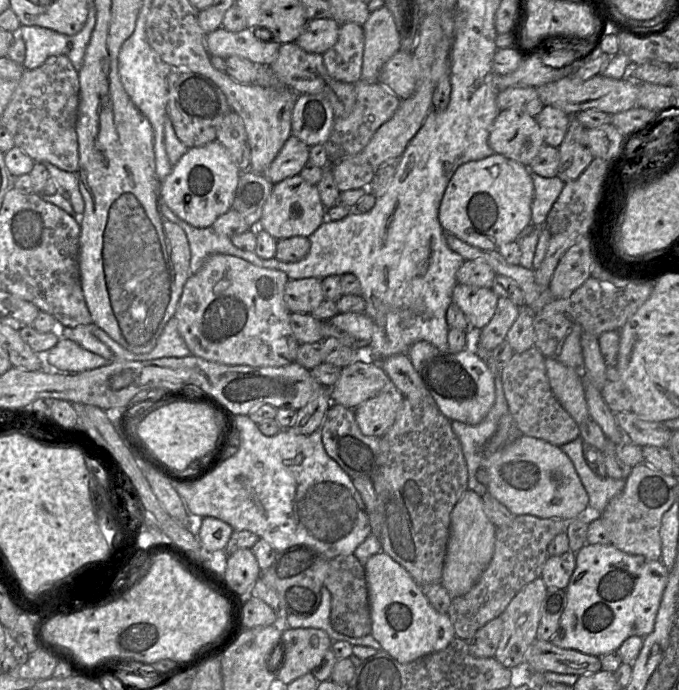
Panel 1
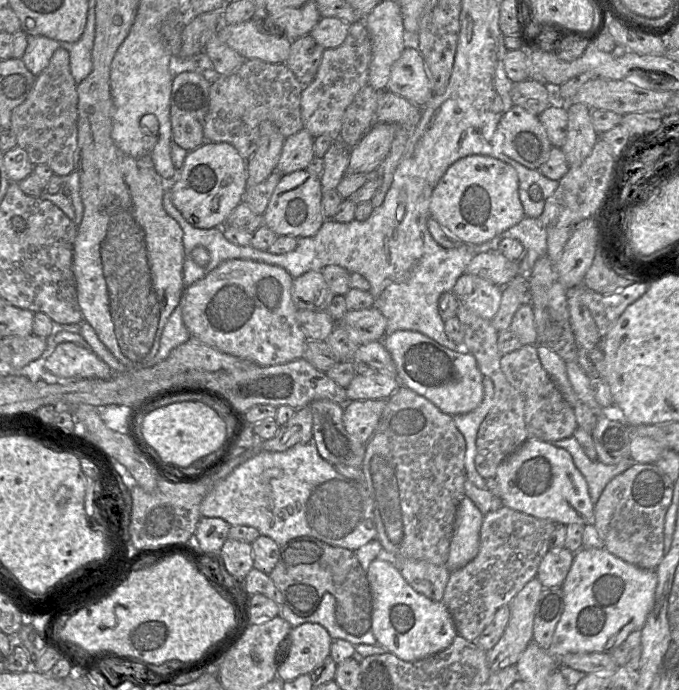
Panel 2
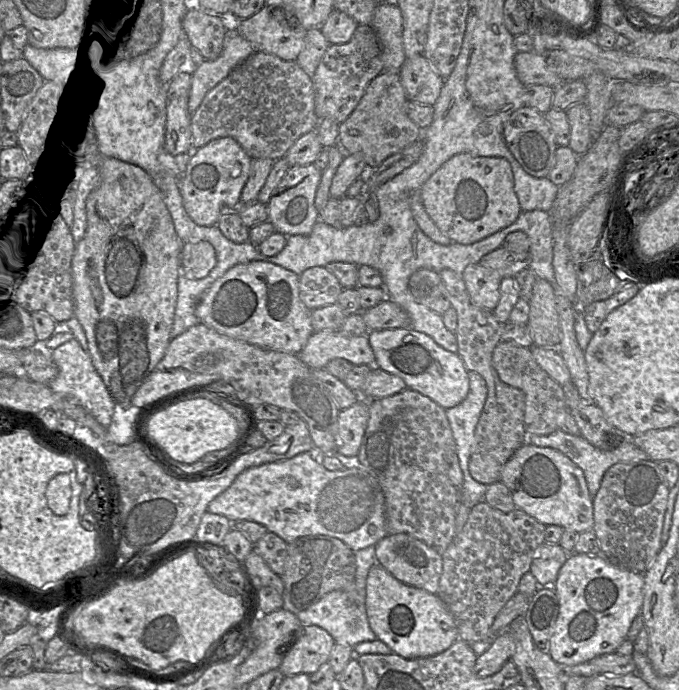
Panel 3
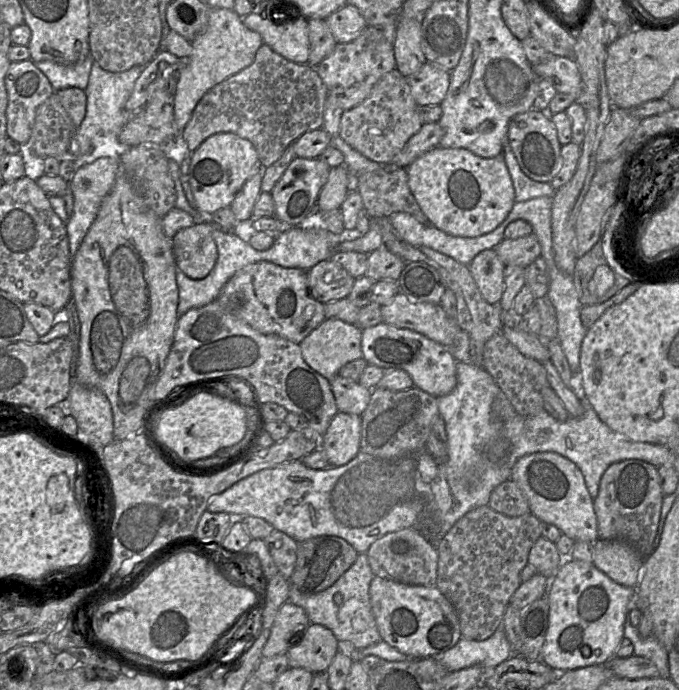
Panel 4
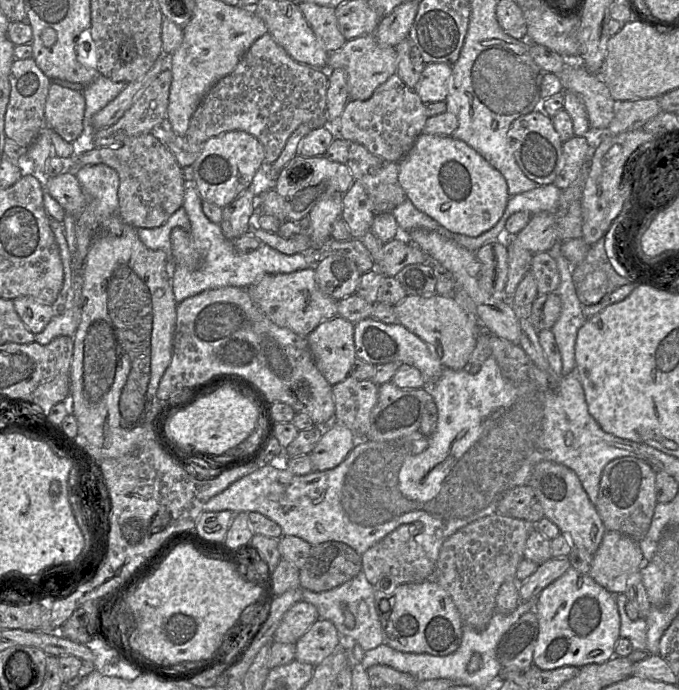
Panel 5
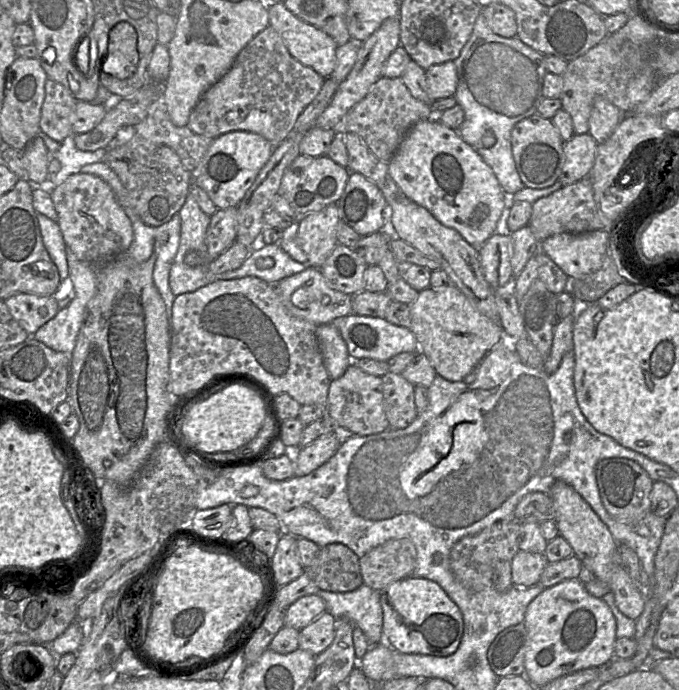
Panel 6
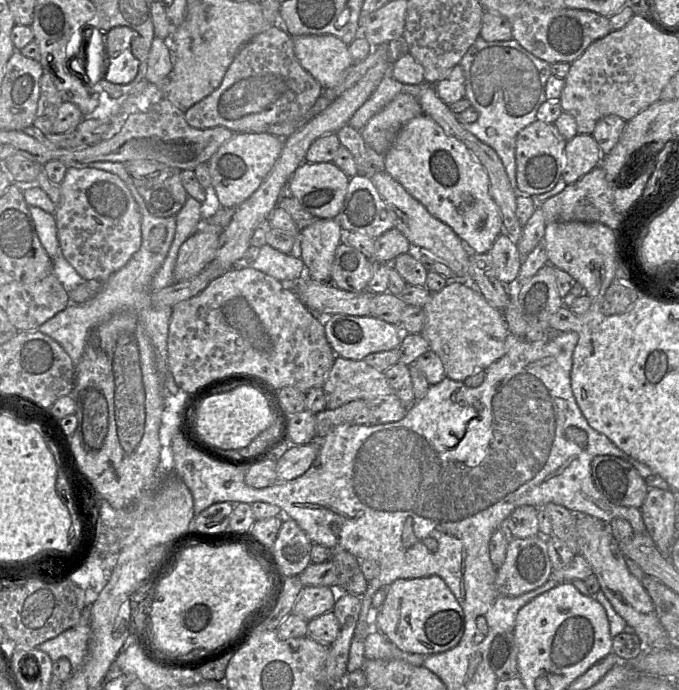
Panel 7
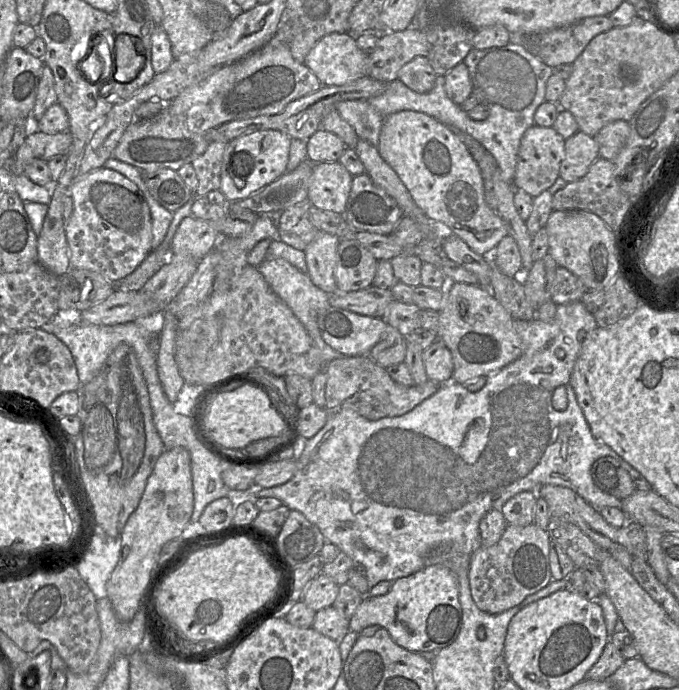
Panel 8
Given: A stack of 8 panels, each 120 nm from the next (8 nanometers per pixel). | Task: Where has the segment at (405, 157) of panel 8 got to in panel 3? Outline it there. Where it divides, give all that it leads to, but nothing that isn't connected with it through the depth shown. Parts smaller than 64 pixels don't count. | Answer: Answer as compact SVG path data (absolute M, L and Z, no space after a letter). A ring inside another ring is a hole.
M454 155L422 185L420 198L438 229L460 244L475 243L508 227L522 212L511 165L501 157Z

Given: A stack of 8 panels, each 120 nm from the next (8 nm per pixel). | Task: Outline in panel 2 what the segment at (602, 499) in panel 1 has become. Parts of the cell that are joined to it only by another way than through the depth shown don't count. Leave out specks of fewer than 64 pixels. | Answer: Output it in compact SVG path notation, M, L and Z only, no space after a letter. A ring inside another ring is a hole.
M573 436L551 442L551 444L563 448L571 454L575 466L587 481L589 495L594 505L599 500L606 485L614 477L623 473L636 463L632 458L624 459L618 464L613 465L604 464L599 460L591 460Z

